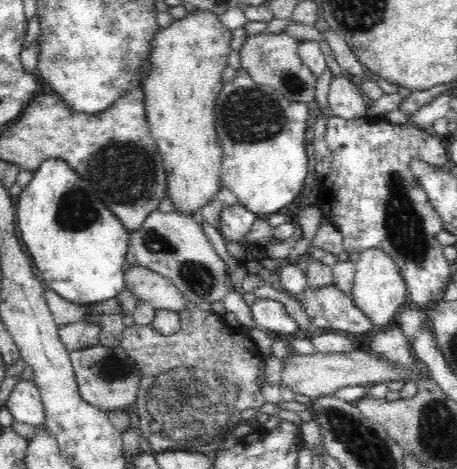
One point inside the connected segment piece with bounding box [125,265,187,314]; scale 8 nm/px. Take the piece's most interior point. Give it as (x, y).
(148, 286)

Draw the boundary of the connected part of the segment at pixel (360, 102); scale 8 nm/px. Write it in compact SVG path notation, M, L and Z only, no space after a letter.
M347 74L334 75L328 92L329 108L334 116L354 120L366 117L366 102L359 90L358 81Z

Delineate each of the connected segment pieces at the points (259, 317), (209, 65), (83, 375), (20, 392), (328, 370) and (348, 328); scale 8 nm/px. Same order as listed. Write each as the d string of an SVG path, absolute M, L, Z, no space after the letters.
M257 298L252 302L250 310L258 329L277 331L282 335L294 334L300 330L281 302Z
M209 10L188 11L181 19L161 28L151 44L150 75L142 82L145 94L145 113L152 138L163 160L167 174L167 196L176 206L178 215L192 214L206 206L219 195L223 148L216 132L215 102L224 86L222 70L229 66L228 54L232 52L232 31L224 27L218 15Z
M100 344L79 351L69 352L72 368L76 373L77 390L88 404L95 405L105 413L121 410L130 414L128 410L134 407L137 385L140 382L139 372L135 364L128 360L121 345L106 347Z
M19 379L13 386L5 407L9 409L16 423L35 427L45 424L41 392L33 380Z
M354 349L349 353L324 354L316 353L306 356L288 354L282 359L280 384L289 386L295 394L304 394L311 399L316 396L334 395L337 390L348 386L363 386L368 388L378 383L390 380L407 381L405 370L399 370L393 364L388 364L384 359L375 358L365 349Z
M334 285L307 287L304 308L312 326L316 326L316 332L336 330L343 334L364 334L375 331L370 321L356 308L352 295L342 293Z

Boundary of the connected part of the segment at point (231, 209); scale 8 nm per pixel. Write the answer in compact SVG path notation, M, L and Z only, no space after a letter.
M240 203L224 206L224 210L220 212L220 220L218 220L218 231L226 243L237 242L243 245L246 234L250 233L257 219L256 215Z

